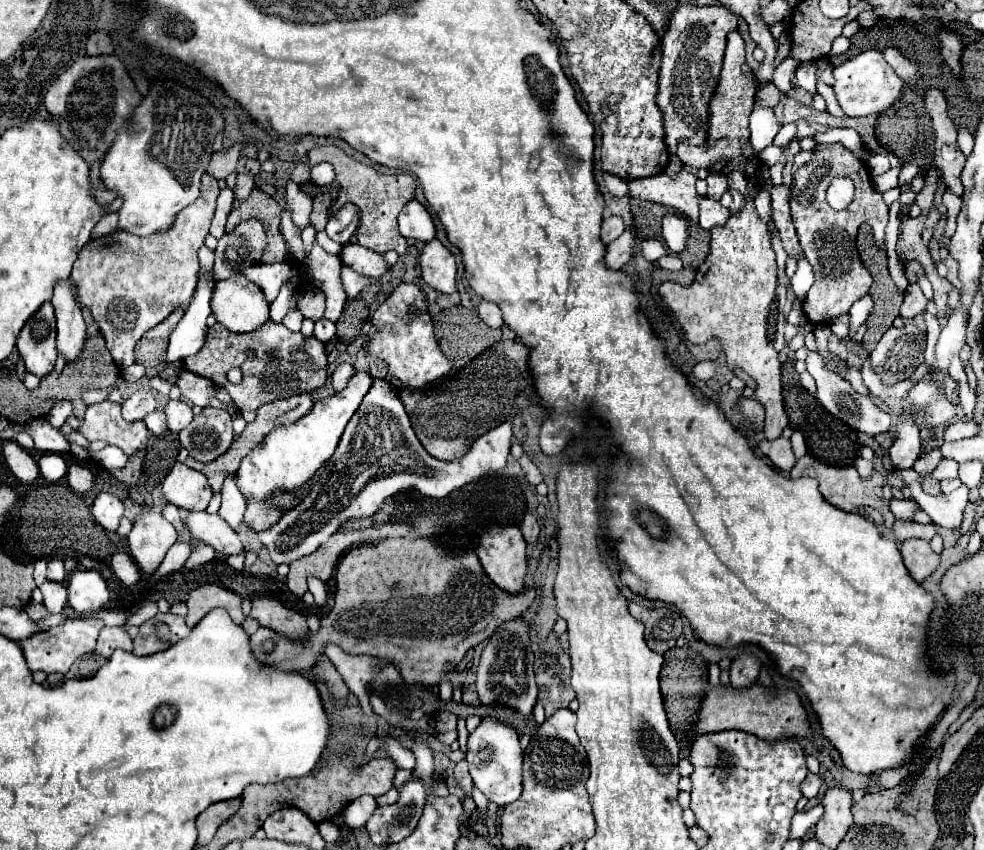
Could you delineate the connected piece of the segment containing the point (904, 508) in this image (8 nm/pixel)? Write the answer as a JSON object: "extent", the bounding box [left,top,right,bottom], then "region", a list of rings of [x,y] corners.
{"extent":[890,498,920,520],"region":[[[894,498],[894,500],[890,500],[890,510],[900,520],[912,520],[914,514],[920,510],[920,506],[912,498],[908,498],[908,500],[896,500]]]}

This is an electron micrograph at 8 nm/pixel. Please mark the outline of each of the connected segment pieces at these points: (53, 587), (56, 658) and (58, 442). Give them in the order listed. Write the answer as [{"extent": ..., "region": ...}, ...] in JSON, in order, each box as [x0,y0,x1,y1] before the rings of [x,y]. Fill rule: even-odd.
[{"extent":[40,580,68,614],"region":[[[46,580],[42,586],[40,586],[40,592],[44,594],[44,606],[48,608],[48,612],[52,614],[58,614],[64,610],[64,606],[68,604],[68,590],[64,584],[60,582],[50,582]]]},{"extent":[20,620,104,674],"region":[[[66,620],[64,624],[60,624],[56,628],[32,634],[30,638],[26,638],[26,640],[20,642],[20,646],[24,650],[24,656],[26,656],[26,662],[28,662],[28,668],[32,672],[42,670],[46,674],[50,674],[50,672],[62,672],[62,674],[66,674],[68,668],[80,656],[94,652],[96,638],[98,638],[98,634],[100,634],[102,628],[104,628],[102,620]]]},{"extent":[26,418,70,454],"region":[[[36,418],[36,420],[28,422],[26,430],[34,438],[36,450],[62,454],[62,452],[68,452],[68,448],[70,448],[70,444],[62,436],[62,432],[56,430],[52,424],[48,424],[44,418]]]}]

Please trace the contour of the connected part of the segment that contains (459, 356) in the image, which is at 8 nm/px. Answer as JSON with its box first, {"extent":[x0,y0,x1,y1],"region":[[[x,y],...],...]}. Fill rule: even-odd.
{"extent":[434,306,502,366],"region":[[[450,306],[434,314],[434,334],[440,350],[466,366],[472,358],[502,340],[502,330],[492,330],[476,314],[464,306]]]}

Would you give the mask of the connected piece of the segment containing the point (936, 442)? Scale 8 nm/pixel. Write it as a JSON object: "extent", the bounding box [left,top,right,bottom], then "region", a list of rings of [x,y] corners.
{"extent":[920,424,948,450],"region":[[[945,424],[944,426],[938,426],[935,428],[923,428],[923,429],[921,429],[920,430],[920,437],[921,437],[922,447],[926,450],[932,450],[935,448],[939,448],[944,443],[943,436],[944,436],[945,427],[947,425],[948,424]]]}

